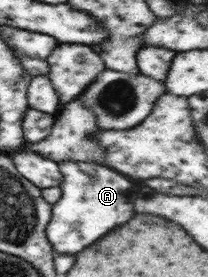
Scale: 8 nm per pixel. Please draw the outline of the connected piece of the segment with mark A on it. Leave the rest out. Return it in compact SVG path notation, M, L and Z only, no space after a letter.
M61 161L58 166L62 193L60 199L52 204L52 217L46 226L46 237L55 252L77 254L133 216L133 200L137 192L127 177L97 163Z

